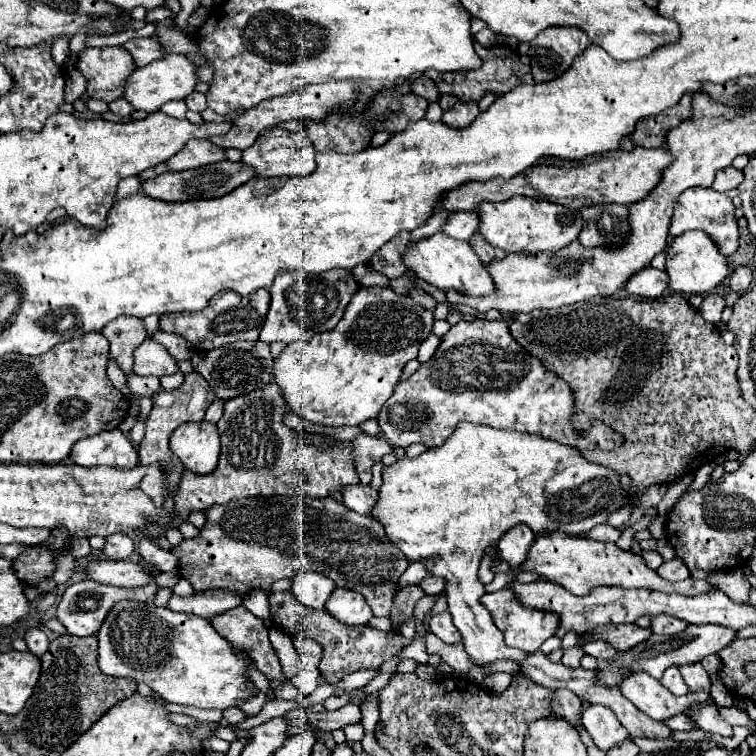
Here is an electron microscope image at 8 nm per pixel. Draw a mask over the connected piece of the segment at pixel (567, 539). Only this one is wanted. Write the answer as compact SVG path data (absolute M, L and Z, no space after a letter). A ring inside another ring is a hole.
M553 532L549 536L537 536L527 560L523 562L523 570L537 570L551 582L561 584L575 596L585 596L593 588L599 586L621 586L621 588L647 588L657 592L675 592L675 594L689 594L697 596L701 592L709 592L713 586L705 580L687 578L685 582L665 582L655 570L651 570L645 560L633 552L621 550L615 544L597 542L583 536L569 536L561 532Z

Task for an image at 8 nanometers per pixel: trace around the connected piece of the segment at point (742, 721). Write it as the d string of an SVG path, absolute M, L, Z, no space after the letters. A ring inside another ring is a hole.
M717 706L717 710L719 710L719 716L725 718L731 726L749 726L749 728L755 726L755 722L751 722L751 720L747 718L747 712L743 712L743 710L735 708L735 706L729 706L729 708Z

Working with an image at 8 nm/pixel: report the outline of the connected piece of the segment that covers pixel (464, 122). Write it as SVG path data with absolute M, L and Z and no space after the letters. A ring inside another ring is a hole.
M457 102L451 110L443 112L443 122L449 124L449 128L467 128L477 114L479 110L475 102Z

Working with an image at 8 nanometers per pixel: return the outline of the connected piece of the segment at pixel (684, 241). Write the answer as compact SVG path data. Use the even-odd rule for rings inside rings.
M691 230L683 232L681 236L675 236L671 242L671 248L667 250L667 274L669 274L669 288L679 294L697 294L707 296L713 292L727 276L729 276L729 258L721 256L717 250L717 244L713 238L709 238L705 232Z

